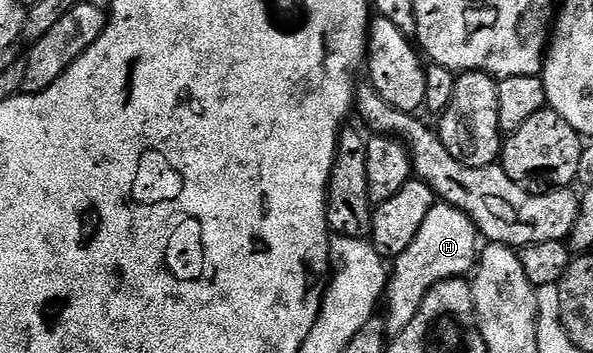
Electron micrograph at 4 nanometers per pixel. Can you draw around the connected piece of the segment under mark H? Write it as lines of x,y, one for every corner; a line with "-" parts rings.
444,202
434,203
431,214
427,214
423,226
419,226
419,234
415,234
415,242
403,250
391,264
391,275
387,285
387,304
389,300
389,313
384,313
383,319
390,337
398,336
407,326
411,326
411,318
423,306
427,294
436,284
444,280
455,280
465,278
474,271
475,265
479,259
479,233
475,222
463,210

